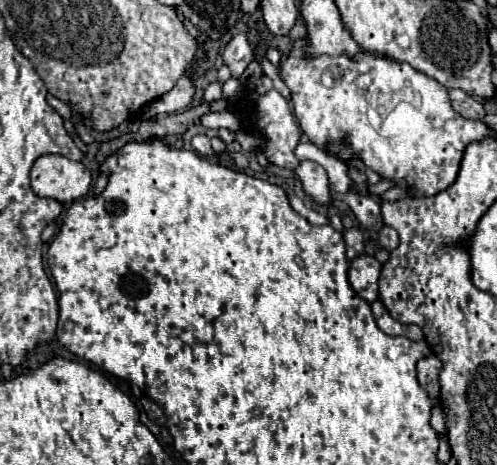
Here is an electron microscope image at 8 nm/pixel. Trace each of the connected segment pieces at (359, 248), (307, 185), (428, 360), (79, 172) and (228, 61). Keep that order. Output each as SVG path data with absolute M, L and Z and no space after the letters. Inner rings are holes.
M352 228L352 230L344 230L344 242L346 242L346 256L352 260L358 254L364 252L364 238L362 238L362 230Z
M306 160L306 162L300 162L300 166L294 172L300 178L304 192L312 200L316 200L318 204L326 204L326 206L332 204L328 176L326 176L326 170L320 164Z
M430 354L430 356L424 356L418 360L416 364L416 370L418 370L418 382L420 386L430 394L430 398L438 398L438 372L440 372L440 360Z
M44 154L34 162L30 180L36 196L74 202L88 194L92 176L80 162L68 160L60 154Z
M244 34L234 36L232 42L226 46L222 58L224 58L224 64L232 70L232 76L238 78L246 70L246 66L254 60L254 52L248 44L248 38Z

